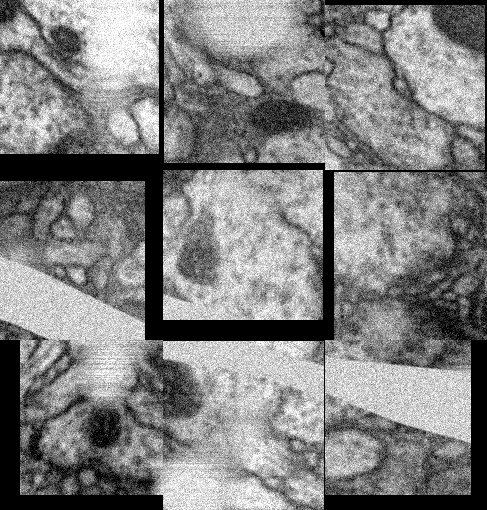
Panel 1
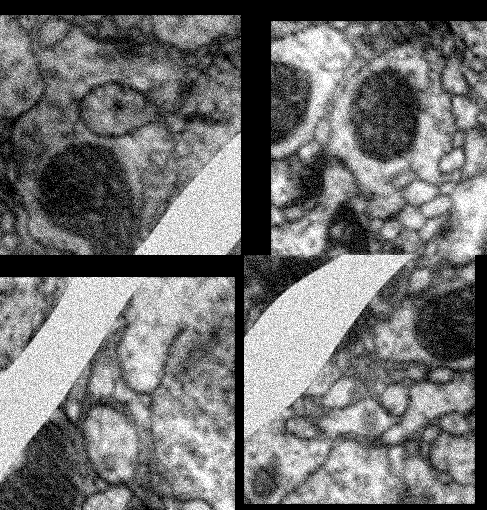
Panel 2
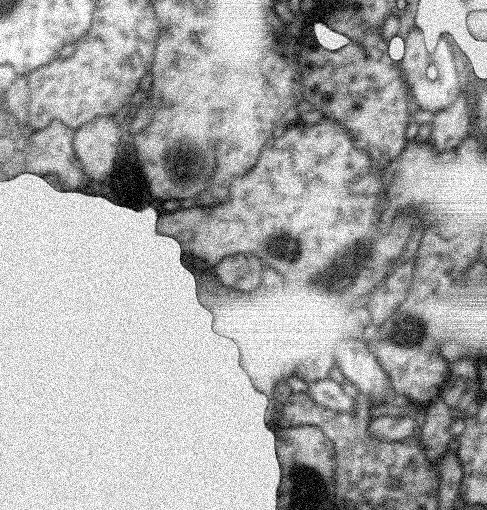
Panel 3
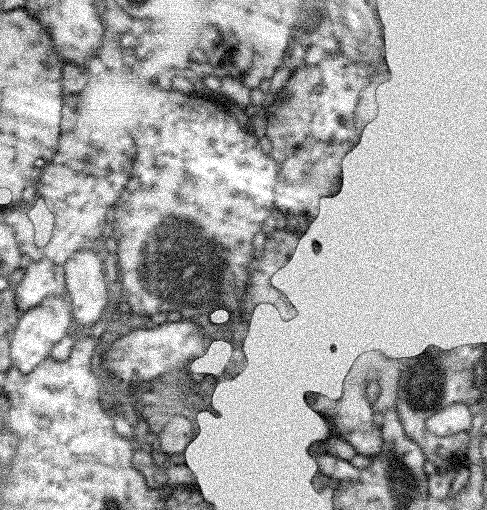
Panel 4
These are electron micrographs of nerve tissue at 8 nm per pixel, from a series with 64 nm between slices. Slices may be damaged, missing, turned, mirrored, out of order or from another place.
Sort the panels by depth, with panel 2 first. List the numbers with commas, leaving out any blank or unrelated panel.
2, 4, 3, 1

